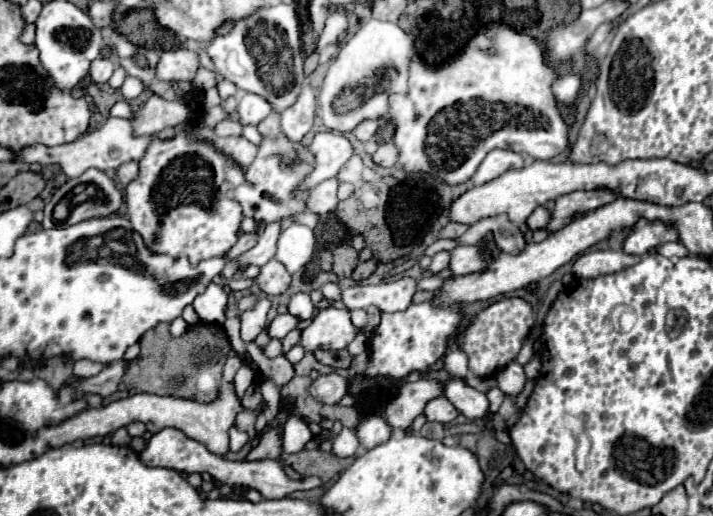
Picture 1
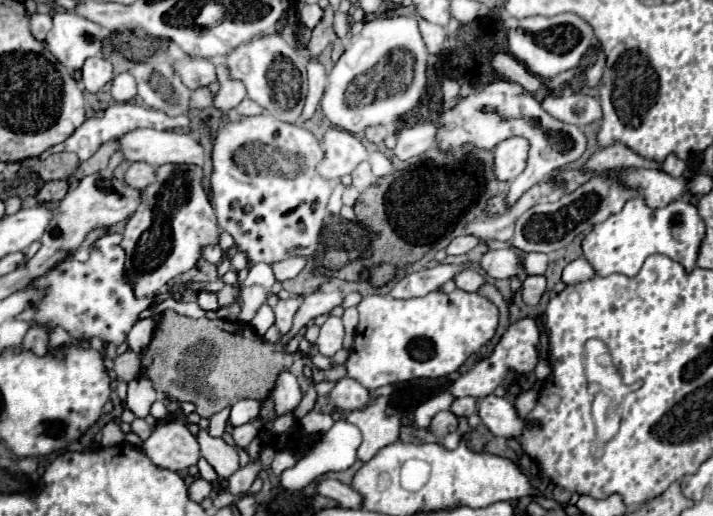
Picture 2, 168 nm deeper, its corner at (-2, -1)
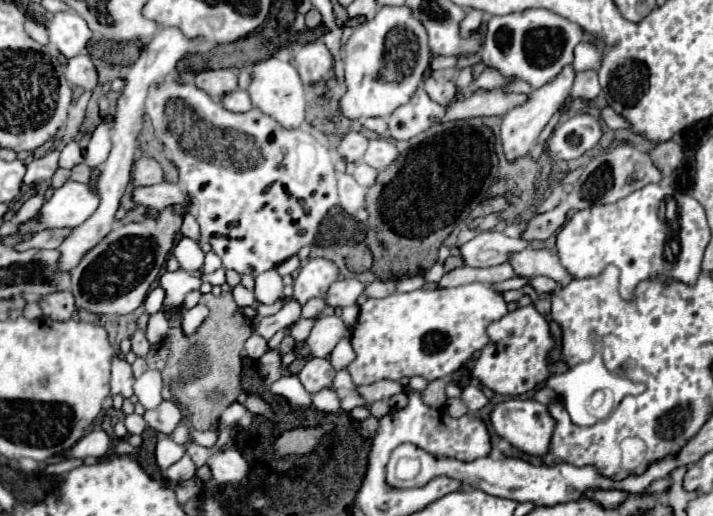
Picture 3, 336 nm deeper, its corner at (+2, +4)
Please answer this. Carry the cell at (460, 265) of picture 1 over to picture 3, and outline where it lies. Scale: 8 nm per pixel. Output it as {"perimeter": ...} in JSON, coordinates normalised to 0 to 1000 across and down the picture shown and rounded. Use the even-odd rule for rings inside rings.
{"perimeter":[[[734,483],[714,494],[714,514],[725,533],[736,537],[753,537],[767,533],[778,541],[784,552],[795,552],[804,537],[795,529],[795,521],[784,510],[784,502],[770,483]]]}

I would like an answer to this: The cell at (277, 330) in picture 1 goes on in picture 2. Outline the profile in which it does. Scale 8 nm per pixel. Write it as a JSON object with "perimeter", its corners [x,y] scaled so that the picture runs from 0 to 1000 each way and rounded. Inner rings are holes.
{"perimeter":[[[464,562],[464,566],[439,566],[425,578],[425,589],[419,605],[414,609],[408,651],[414,651],[428,628],[450,609],[461,609],[467,597],[481,589],[481,566],[478,562]]]}

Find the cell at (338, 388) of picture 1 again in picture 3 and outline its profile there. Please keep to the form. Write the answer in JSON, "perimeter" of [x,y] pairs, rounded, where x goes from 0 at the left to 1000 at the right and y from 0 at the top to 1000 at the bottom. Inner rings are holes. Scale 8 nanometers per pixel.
{"perimeter":[[[546,734],[529,738],[523,746],[504,746],[504,750],[498,750],[498,762],[504,769],[509,769],[515,785],[520,785],[526,777],[534,777],[534,773],[546,773],[554,762],[562,762],[562,758],[565,758],[565,750],[557,738],[546,738]]]}

